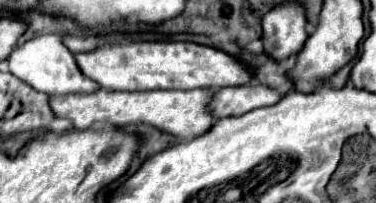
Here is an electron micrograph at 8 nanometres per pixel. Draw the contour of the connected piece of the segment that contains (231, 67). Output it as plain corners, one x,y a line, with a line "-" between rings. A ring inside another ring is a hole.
140,41
130,45
106,45
74,55
80,71
110,91
150,89
198,89
242,87
254,79
252,69
230,53
190,41

